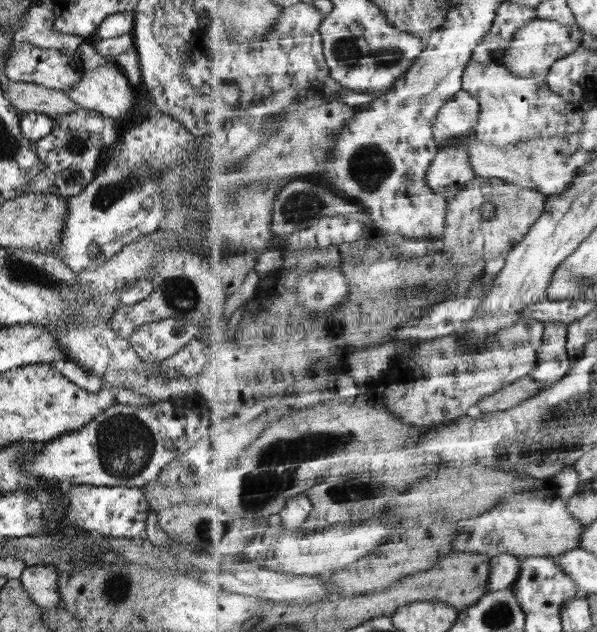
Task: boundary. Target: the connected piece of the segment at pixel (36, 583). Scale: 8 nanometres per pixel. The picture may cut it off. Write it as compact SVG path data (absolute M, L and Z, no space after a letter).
M52 564L27 566L22 569L17 581L39 613L53 611L59 603L62 604L62 597L57 590L56 566Z

